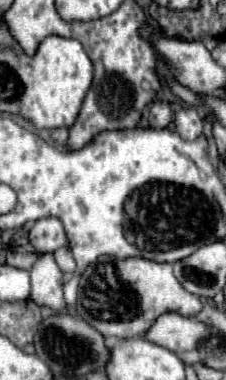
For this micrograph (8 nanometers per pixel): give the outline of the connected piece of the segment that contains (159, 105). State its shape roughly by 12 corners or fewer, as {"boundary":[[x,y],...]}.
{"boundary":[[153,102],[149,110],[151,128],[167,128],[173,112],[167,102]]}

